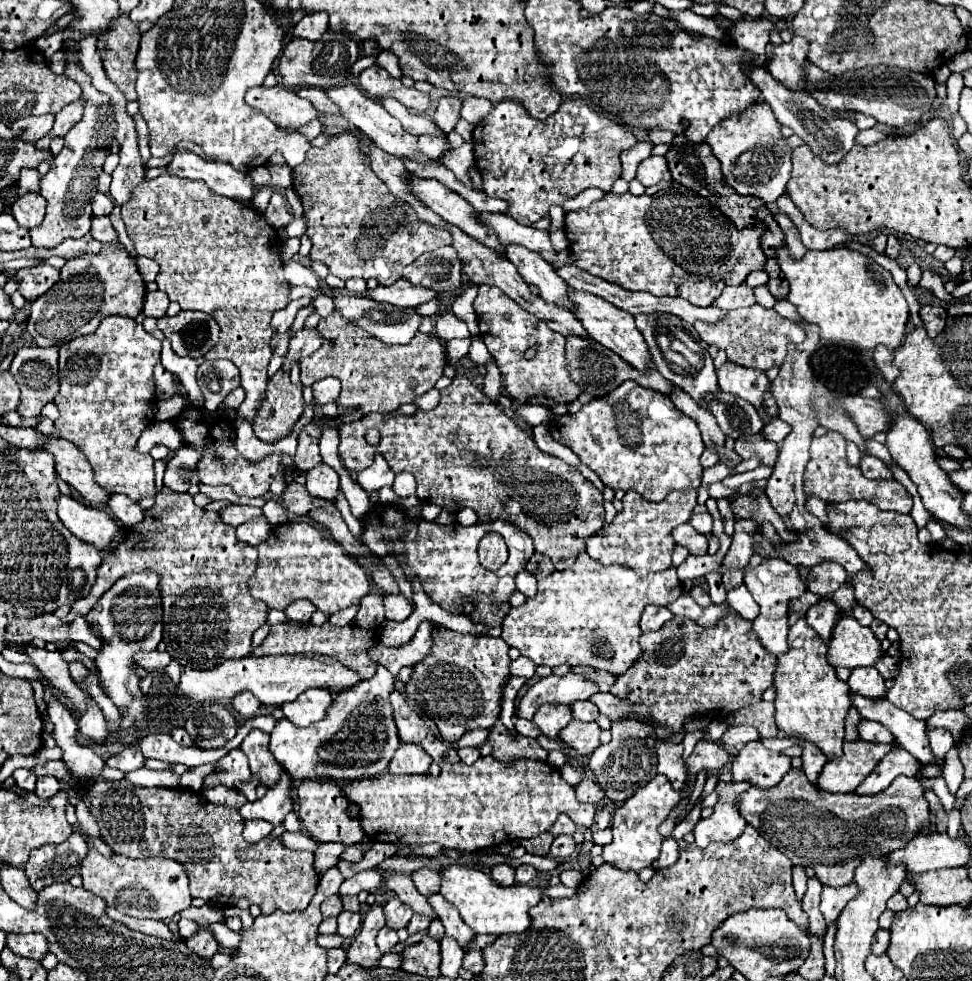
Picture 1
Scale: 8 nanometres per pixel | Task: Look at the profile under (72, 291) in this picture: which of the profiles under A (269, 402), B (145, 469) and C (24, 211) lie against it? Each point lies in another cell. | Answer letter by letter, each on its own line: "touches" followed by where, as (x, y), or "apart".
A: apart
B: touches (98, 326)
C: apart

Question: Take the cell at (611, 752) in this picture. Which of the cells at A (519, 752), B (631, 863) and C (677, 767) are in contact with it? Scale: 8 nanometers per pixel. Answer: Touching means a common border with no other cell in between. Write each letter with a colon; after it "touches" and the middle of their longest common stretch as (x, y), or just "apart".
A: apart
B: touches (638, 789)
C: touches (657, 760)

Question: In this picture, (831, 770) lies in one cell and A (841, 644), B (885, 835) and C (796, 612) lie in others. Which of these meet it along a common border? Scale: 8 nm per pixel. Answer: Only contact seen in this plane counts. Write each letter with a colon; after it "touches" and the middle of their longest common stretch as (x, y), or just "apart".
A: apart
B: touches (831, 792)
C: apart

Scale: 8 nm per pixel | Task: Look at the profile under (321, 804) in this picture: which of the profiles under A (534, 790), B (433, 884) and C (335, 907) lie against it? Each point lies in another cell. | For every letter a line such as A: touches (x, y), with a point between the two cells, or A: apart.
A: touches (361, 827)
B: apart
C: apart

